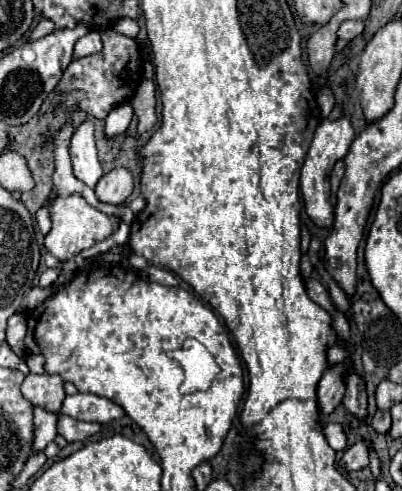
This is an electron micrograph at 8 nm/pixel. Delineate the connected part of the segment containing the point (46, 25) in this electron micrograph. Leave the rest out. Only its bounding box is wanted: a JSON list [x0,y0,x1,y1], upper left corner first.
[32,17,54,39]

